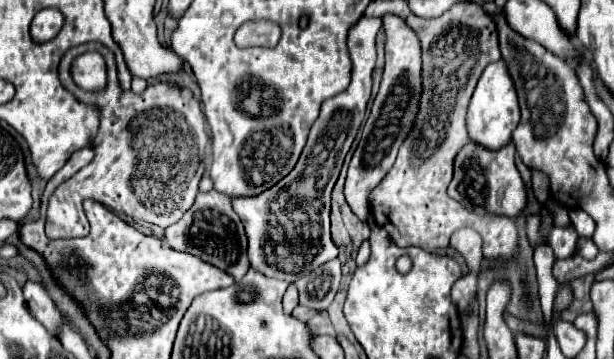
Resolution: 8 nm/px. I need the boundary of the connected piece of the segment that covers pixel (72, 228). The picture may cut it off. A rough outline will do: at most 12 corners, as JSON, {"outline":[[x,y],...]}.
{"outline":[[113,52],[93,160],[49,198],[47,236],[87,236],[85,198],[161,228],[195,202],[209,136],[189,88],[123,92]]}

